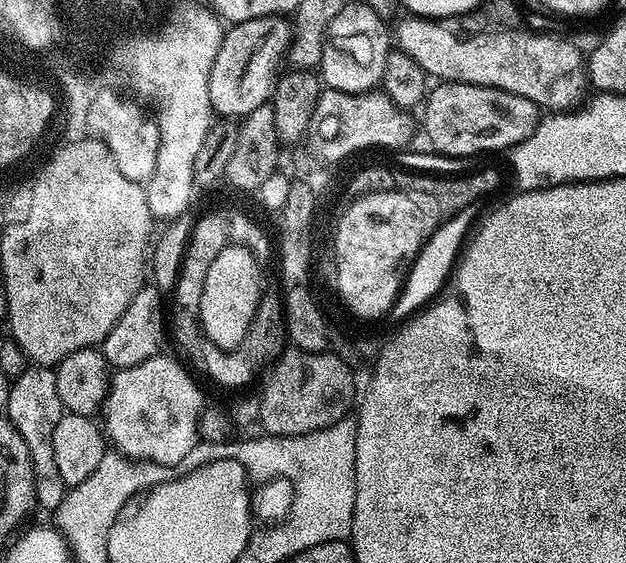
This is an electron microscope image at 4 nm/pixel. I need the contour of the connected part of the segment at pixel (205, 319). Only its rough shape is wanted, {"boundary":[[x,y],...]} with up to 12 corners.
{"boundary":[[246,246],[206,272],[199,319],[218,347],[246,337],[262,294]]}

